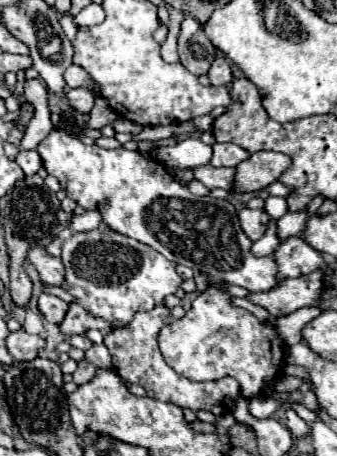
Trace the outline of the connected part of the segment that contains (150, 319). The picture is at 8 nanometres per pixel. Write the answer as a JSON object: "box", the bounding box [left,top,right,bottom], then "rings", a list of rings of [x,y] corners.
{"box":[105,306,241,416],"rings":[[[155,306],[149,312],[137,312],[135,318],[131,320],[131,324],[127,324],[125,328],[111,330],[105,336],[105,346],[109,348],[113,368],[131,384],[143,386],[147,390],[147,394],[155,400],[171,402],[171,404],[177,404],[181,408],[191,408],[193,412],[209,410],[215,416],[221,416],[225,412],[229,414],[235,406],[235,400],[241,396],[241,388],[239,388],[237,380],[227,376],[227,378],[221,378],[215,382],[193,382],[193,380],[177,374],[163,360],[163,354],[161,354],[159,344],[157,344],[157,336],[159,336],[159,330],[173,320],[175,318],[171,316],[167,306]]]}

